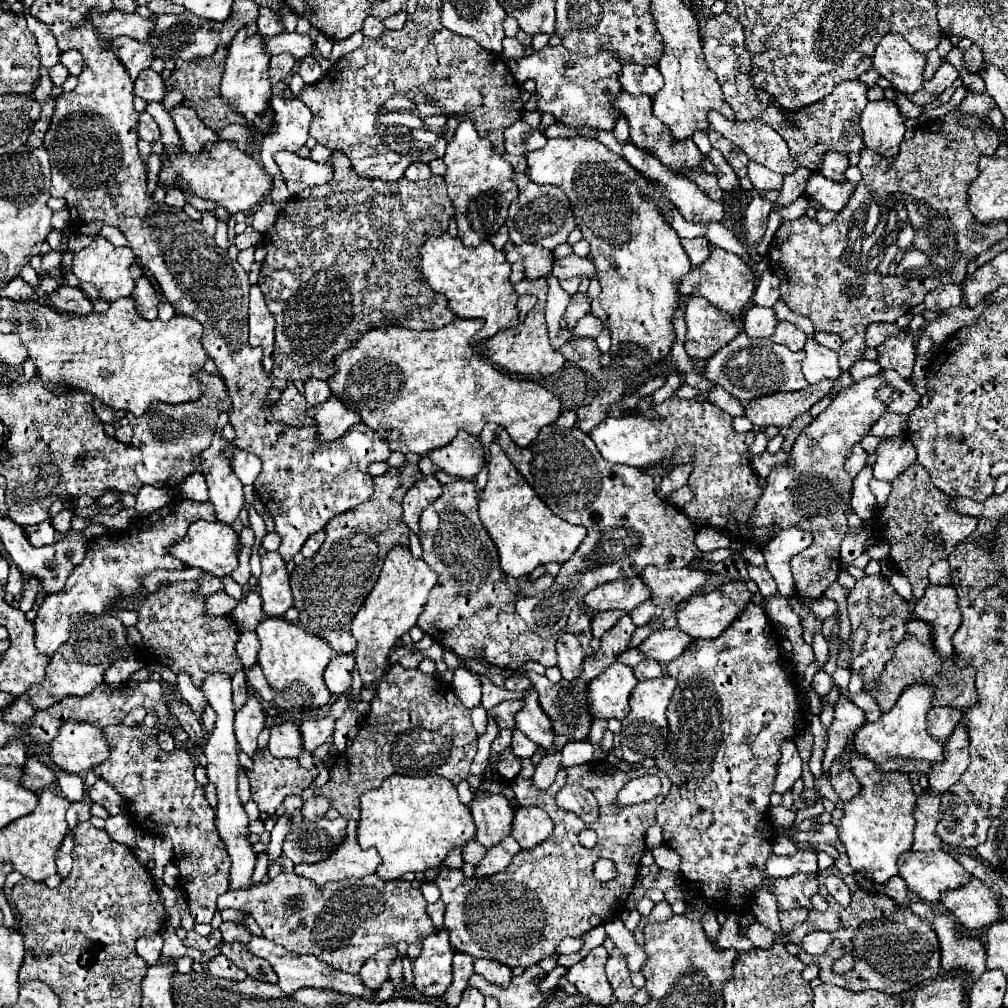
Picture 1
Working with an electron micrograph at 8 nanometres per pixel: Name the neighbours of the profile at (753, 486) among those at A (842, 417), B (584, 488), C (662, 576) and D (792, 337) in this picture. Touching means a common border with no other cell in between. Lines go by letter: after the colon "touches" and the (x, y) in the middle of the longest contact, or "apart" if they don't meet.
A: touches (754, 510)
B: touches (609, 461)
C: apart
D: apart

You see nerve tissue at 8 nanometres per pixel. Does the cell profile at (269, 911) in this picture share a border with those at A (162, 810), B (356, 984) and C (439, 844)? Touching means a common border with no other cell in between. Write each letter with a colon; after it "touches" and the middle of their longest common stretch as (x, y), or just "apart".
A: touches (218, 896)
B: touches (309, 954)
C: touches (385, 879)

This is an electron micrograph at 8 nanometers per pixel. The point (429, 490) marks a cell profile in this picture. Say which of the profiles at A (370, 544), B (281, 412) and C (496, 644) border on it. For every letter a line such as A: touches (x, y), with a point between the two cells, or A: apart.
A: touches (402, 502)
B: apart
C: touches (426, 506)

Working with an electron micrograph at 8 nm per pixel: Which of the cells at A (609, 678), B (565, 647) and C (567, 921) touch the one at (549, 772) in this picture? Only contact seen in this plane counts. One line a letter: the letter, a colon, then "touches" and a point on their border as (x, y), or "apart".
A: apart
B: apart
C: touches (547, 787)

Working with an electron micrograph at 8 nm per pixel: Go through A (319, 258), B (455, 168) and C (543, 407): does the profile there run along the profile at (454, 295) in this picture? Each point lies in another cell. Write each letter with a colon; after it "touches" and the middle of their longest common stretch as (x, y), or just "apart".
A: touches (426, 280)
B: touches (471, 245)
C: touches (477, 331)

